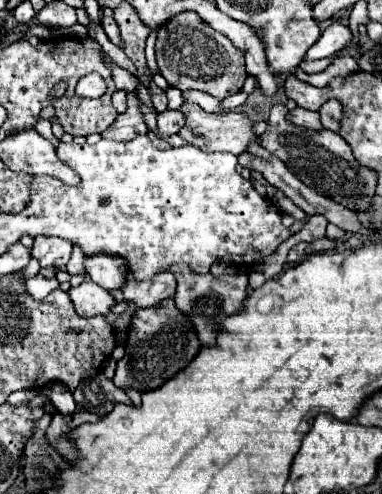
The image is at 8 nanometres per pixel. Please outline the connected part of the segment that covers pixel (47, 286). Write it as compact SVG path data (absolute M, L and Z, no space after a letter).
M42 274L26 280L26 288L28 288L28 292L30 292L36 300L44 300L52 290L58 288L58 284L60 284L60 282L58 282L56 278L44 278Z

